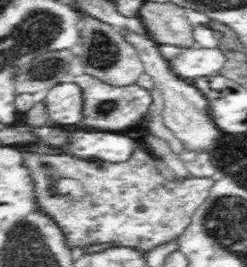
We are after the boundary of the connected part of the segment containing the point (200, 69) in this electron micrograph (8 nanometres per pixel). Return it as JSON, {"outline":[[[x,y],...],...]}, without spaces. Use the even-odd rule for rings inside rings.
{"outline":[[[182,48],[180,53],[168,61],[170,72],[180,79],[216,76],[224,64],[224,54],[219,48]]]}

